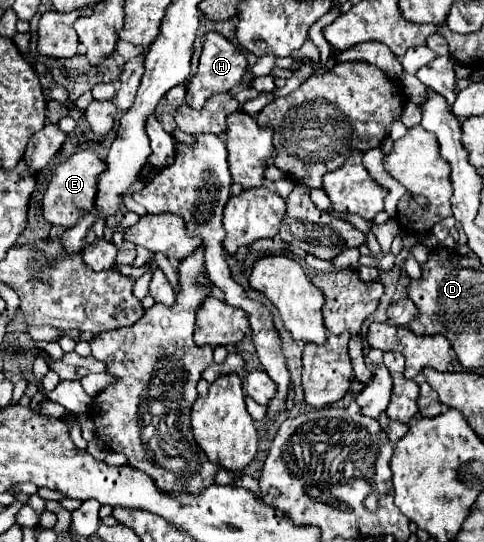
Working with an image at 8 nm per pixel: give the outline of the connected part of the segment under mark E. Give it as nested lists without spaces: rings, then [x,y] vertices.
[[[78,151],[68,161],[58,165],[52,171],[50,185],[42,199],[42,215],[48,223],[60,225],[64,229],[70,229],[76,225],[76,221],[94,209],[94,197],[96,197],[96,177],[106,169],[106,163],[94,153],[94,151]]]

